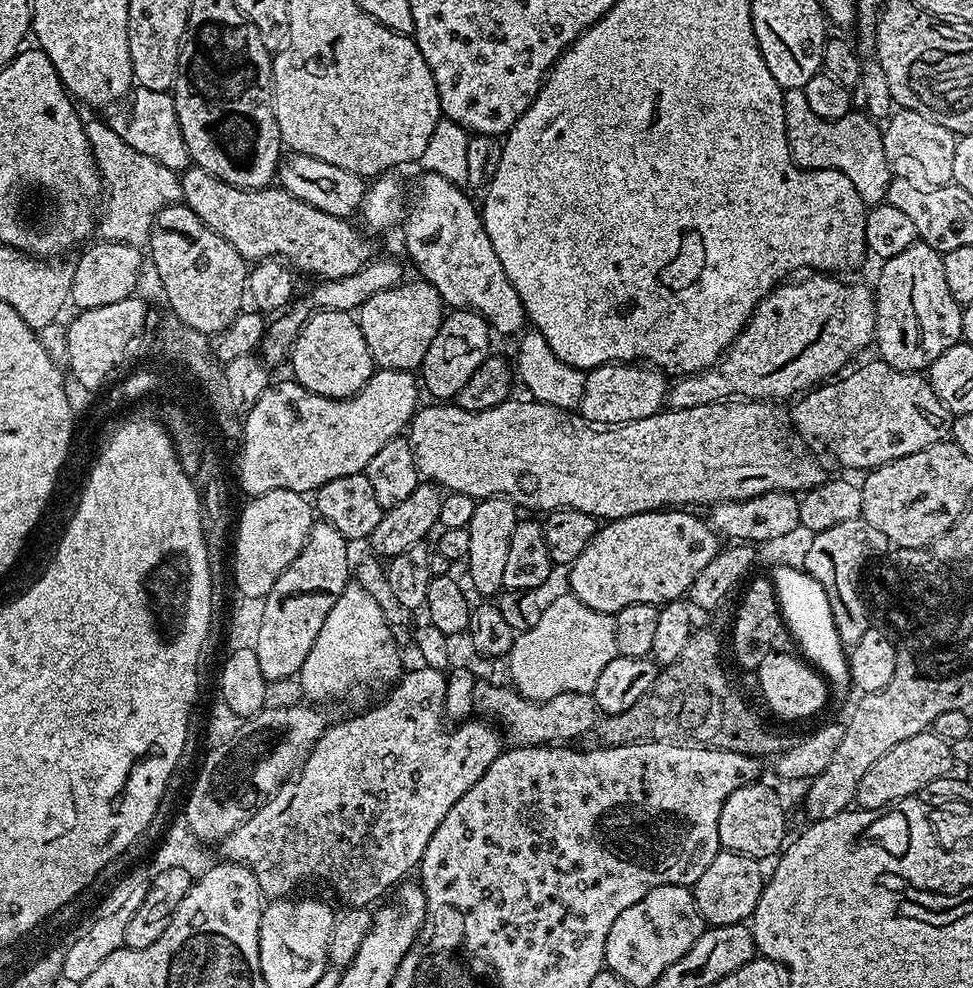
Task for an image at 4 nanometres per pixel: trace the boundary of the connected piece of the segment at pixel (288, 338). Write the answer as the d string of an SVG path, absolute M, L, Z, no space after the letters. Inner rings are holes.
M374 258L354 274L338 280L325 280L317 283L317 287L309 294L307 300L297 299L288 306L280 315L277 315L267 325L266 332L260 345L261 359L267 365L278 364L291 355L292 346L297 340L298 334L304 329L306 321L314 314L314 311L354 312L366 302L366 299L382 290L393 288L403 281L402 266L390 258Z

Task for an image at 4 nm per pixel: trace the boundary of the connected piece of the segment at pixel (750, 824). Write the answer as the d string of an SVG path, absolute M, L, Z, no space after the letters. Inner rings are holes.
M760 783L743 784L726 798L722 814L718 814L716 839L725 852L737 852L764 862L767 856L775 857L785 847L784 831L788 828L788 820L784 817L784 804L779 794L770 785Z

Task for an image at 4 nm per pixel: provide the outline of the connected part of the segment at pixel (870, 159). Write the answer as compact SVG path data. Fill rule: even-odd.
M789 88L784 94L786 114L786 138L792 157L801 168L825 168L838 170L854 182L858 198L865 206L883 204L888 198L888 184L894 179L894 171L883 150L882 128L867 114L853 110L837 120L818 118L806 103L802 88ZM860 115L860 116L859 116Z

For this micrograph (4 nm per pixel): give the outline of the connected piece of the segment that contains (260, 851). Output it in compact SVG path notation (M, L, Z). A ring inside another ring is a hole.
M417 666L413 672L405 671L401 675L398 683L389 691L393 692L389 694L388 700L382 701L377 708L372 708L369 712L362 713L361 716L352 716L349 720L342 721L341 724L329 723L328 727L324 729L324 733L314 742L299 773L288 779L250 819L242 826L238 826L238 830L234 830L225 840L219 841L218 848L224 855L221 857L234 864L249 865L254 878L258 878L261 893L268 898L291 897L295 893L292 892L295 888L300 888L303 884L310 883L311 880L317 880L318 883L325 884L344 903L344 906L368 908L381 899L379 896L387 888L395 889L407 877L404 875L411 868L413 871L419 865L430 838L434 838L434 830L438 830L438 826L442 826L442 818L446 818L446 814L450 814L450 806L454 806L454 802L458 802L458 798L462 798L462 794L466 794L466 790L470 790L470 786L474 786L474 782L478 782L478 778L482 778L482 774L486 774L490 762L494 762L494 758L498 758L502 751L501 733L483 719L469 718L452 726L452 729L444 728L444 724L446 725L444 699L447 686L445 677L445 673L439 668Z

